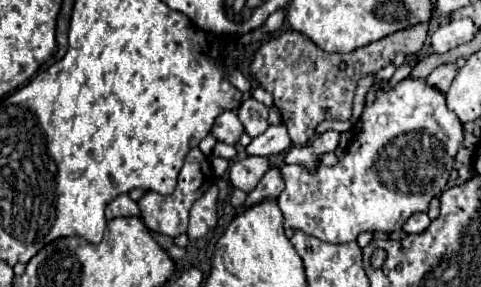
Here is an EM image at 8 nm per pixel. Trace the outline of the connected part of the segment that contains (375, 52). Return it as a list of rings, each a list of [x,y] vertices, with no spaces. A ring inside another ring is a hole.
[[[424,23],[412,29],[392,33],[352,53],[326,53],[318,49],[300,31],[286,31],[278,37],[264,41],[258,47],[250,69],[256,85],[264,87],[266,91],[272,91],[274,105],[282,115],[292,145],[306,145],[316,135],[318,123],[326,119],[336,119],[336,121],[350,119],[356,85],[364,75],[372,75],[378,69],[390,65],[398,53],[404,53],[406,57],[418,53],[424,45],[426,35],[428,35],[428,25]],[[342,61],[348,65],[344,71],[338,69]]]

